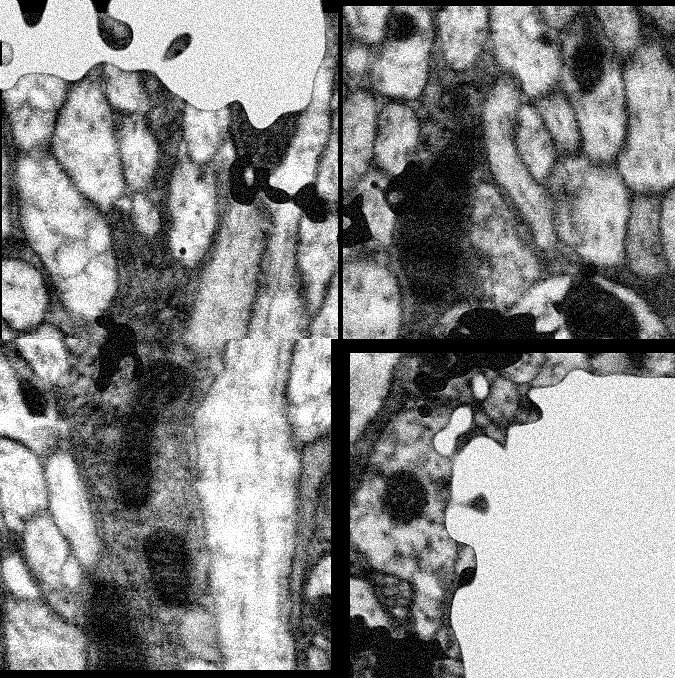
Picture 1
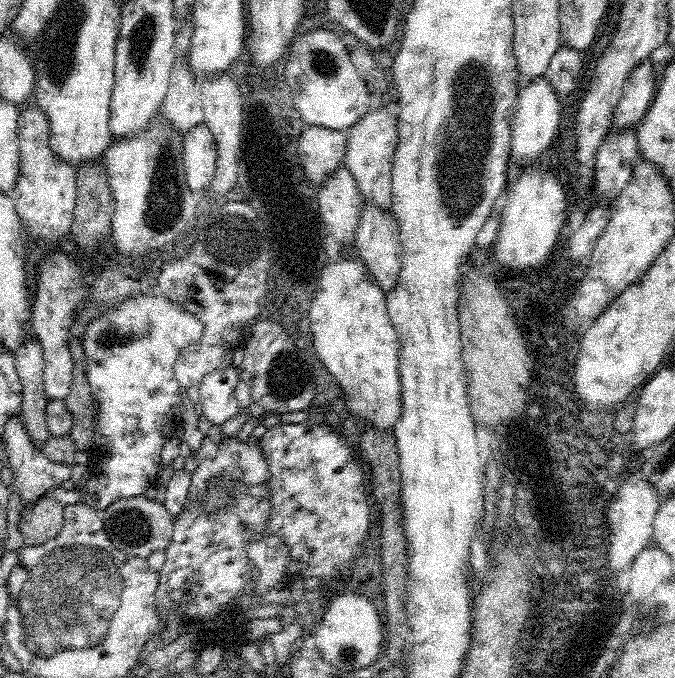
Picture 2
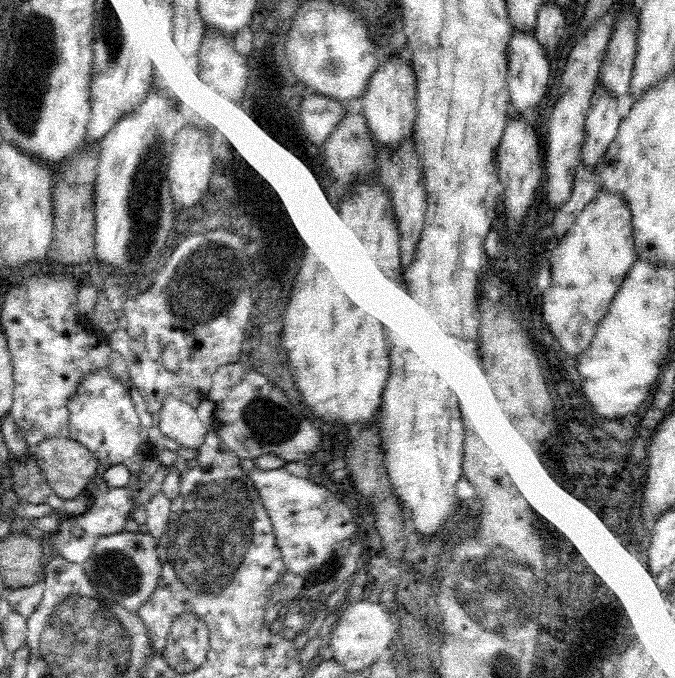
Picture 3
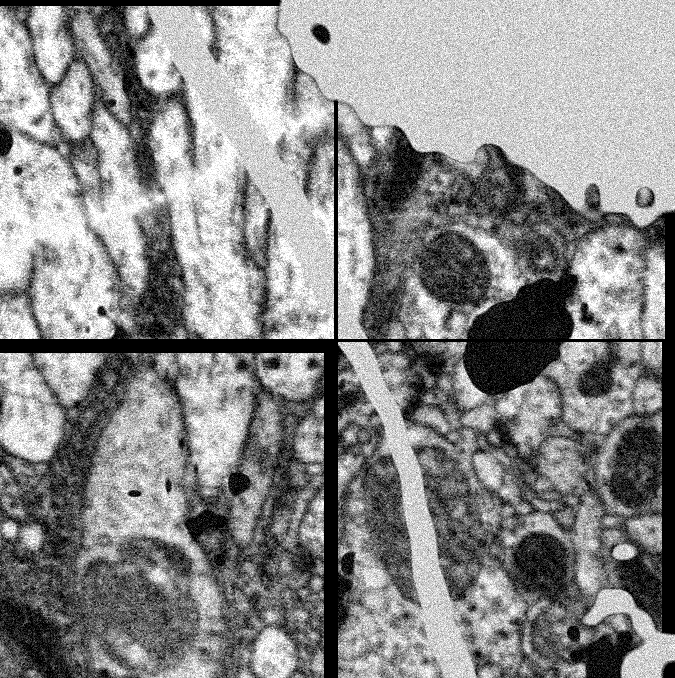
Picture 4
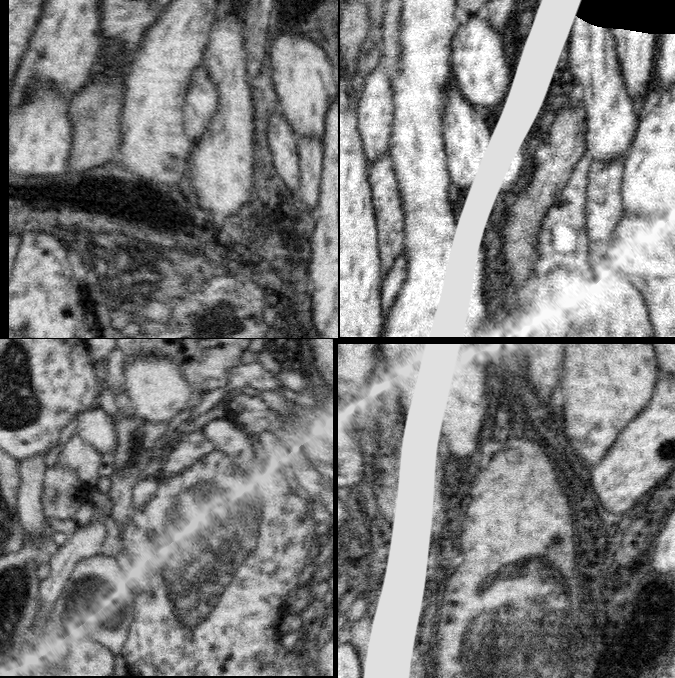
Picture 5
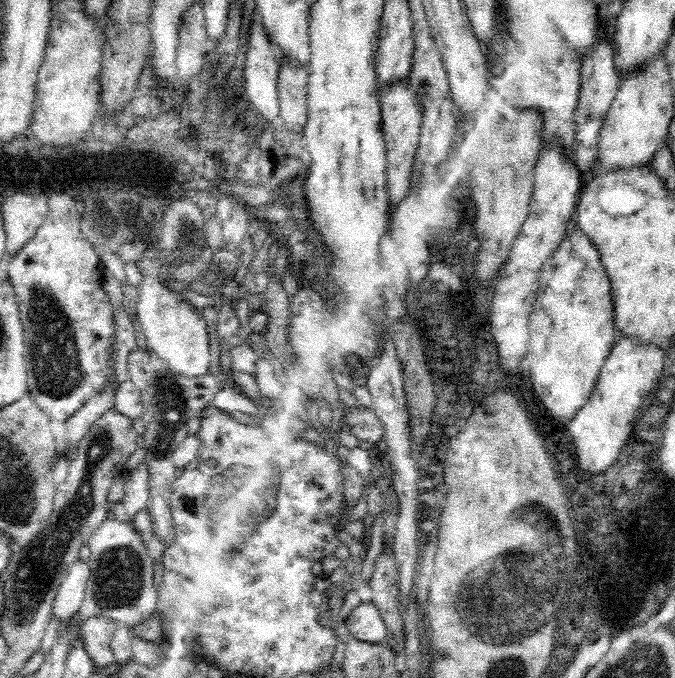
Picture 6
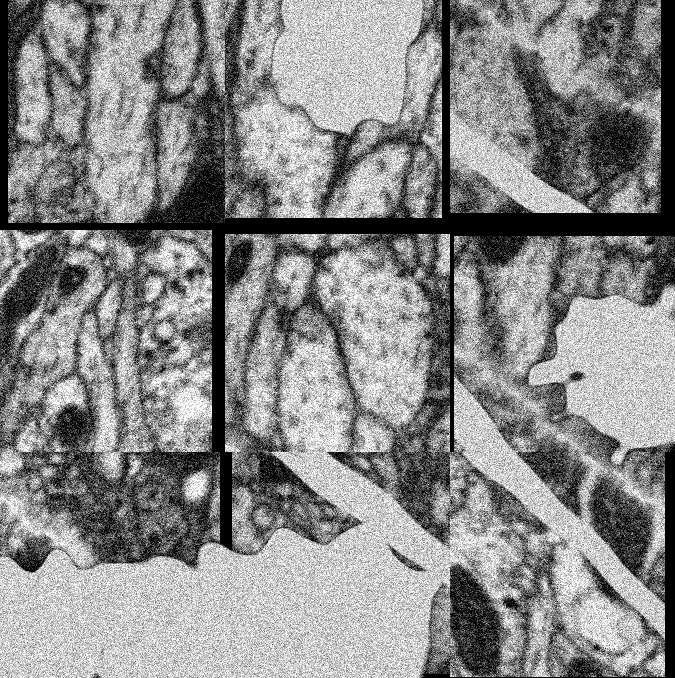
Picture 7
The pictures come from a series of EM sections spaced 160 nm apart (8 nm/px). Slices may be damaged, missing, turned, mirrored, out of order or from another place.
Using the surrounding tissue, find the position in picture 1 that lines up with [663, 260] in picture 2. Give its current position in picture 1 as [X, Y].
[69, 207]

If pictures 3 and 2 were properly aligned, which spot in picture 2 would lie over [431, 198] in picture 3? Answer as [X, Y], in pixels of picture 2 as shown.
[412, 217]

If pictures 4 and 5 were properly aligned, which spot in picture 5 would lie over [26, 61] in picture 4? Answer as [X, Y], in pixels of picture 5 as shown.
[659, 102]

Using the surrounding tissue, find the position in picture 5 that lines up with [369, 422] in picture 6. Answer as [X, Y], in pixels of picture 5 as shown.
[359, 468]

